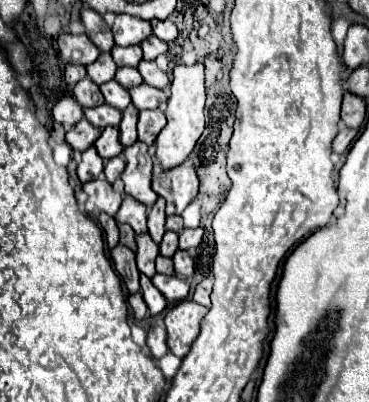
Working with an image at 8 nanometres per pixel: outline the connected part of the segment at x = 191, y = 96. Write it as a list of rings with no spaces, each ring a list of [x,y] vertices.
[[[176,65],[174,67],[174,81],[172,81],[172,95],[168,99],[166,117],[168,125],[160,131],[156,145],[158,145],[158,159],[162,169],[172,169],[186,161],[192,153],[198,137],[202,135],[206,121],[204,121],[204,103],[206,103],[206,89],[204,89],[204,65]]]

